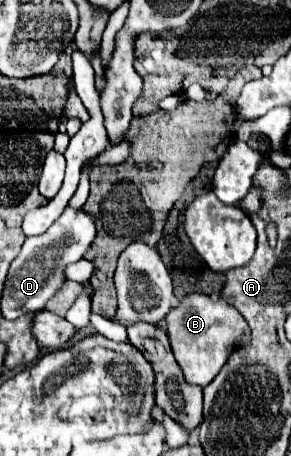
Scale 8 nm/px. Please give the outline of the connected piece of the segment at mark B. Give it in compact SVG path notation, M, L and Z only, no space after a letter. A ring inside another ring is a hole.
M205 293L185 295L179 301L179 305L167 313L165 327L175 359L183 369L185 381L199 387L205 387L215 379L215 375L227 363L229 355L241 345L243 337L245 345L251 341L251 329L245 317L223 295L205 295Z

